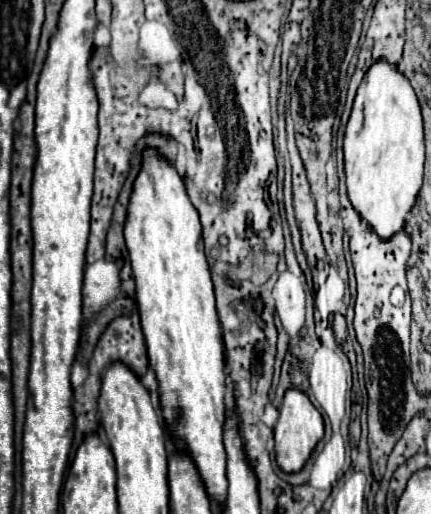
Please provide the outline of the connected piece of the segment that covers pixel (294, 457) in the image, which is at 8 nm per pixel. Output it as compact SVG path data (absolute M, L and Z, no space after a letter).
M288 389L280 407L280 419L274 427L274 441L276 441L276 463L284 473L300 471L306 461L310 459L314 447L324 437L324 419L320 411L310 403L308 395L298 389Z

